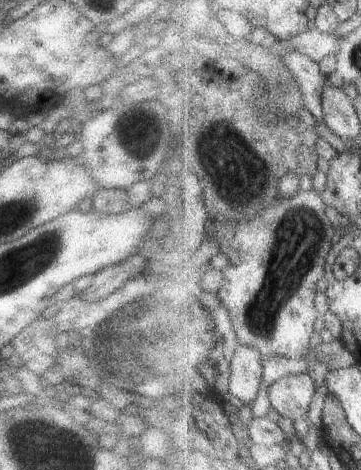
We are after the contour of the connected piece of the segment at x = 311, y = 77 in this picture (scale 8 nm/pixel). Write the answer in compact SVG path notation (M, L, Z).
M298 51L287 52L282 56L282 60L299 82L306 109L315 116L318 123L323 123L322 93L327 85L327 76L319 72L317 62Z

